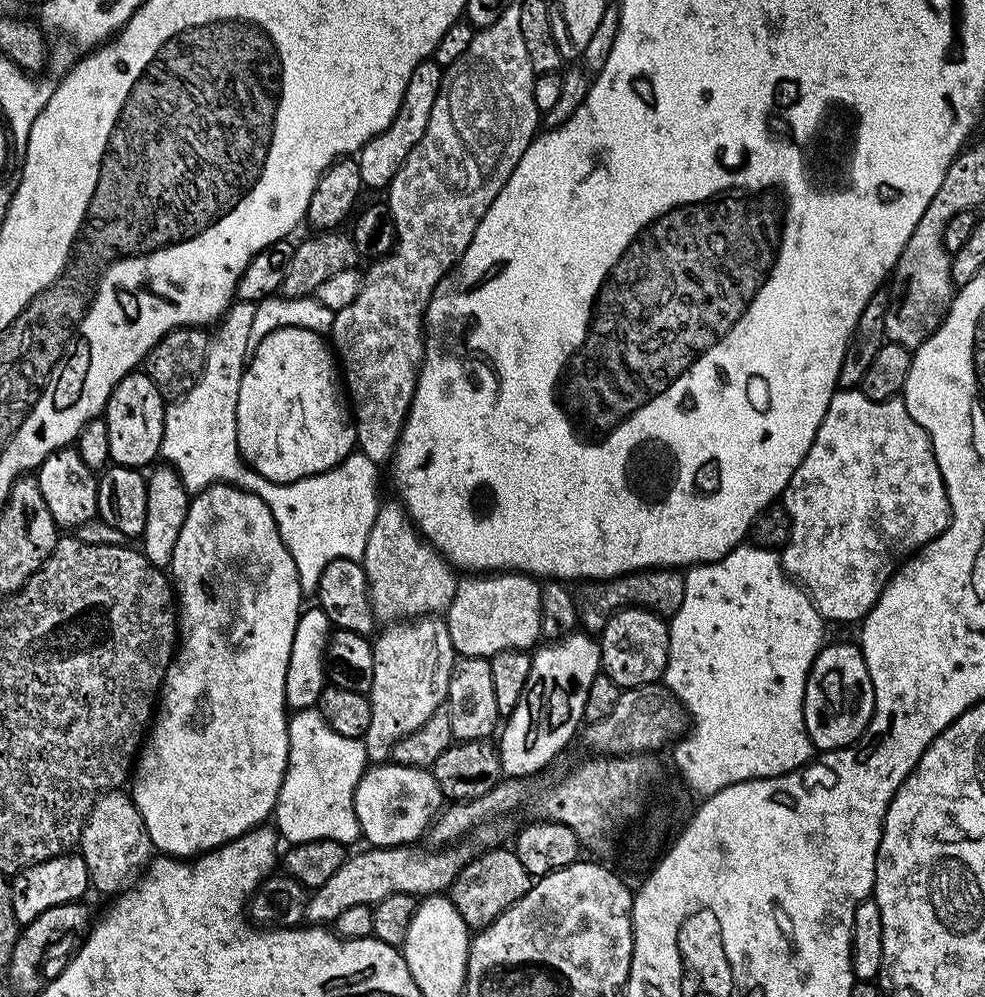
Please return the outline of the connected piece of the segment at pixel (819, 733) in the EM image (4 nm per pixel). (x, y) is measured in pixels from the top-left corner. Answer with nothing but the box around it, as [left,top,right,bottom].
[804,643,874,753]

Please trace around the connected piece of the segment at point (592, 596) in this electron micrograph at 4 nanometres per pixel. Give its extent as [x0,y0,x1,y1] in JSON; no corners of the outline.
[575,568,686,634]

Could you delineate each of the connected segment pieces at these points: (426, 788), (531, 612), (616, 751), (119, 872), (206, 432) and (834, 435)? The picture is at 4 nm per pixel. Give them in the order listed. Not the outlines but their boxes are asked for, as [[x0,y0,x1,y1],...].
[[354,762,442,848],[446,572,541,658],[582,683,686,756],[78,790,154,894],[160,299,382,594],[782,390,950,621]]

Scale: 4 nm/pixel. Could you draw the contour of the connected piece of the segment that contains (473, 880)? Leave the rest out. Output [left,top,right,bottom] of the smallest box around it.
[450,847,533,930]

